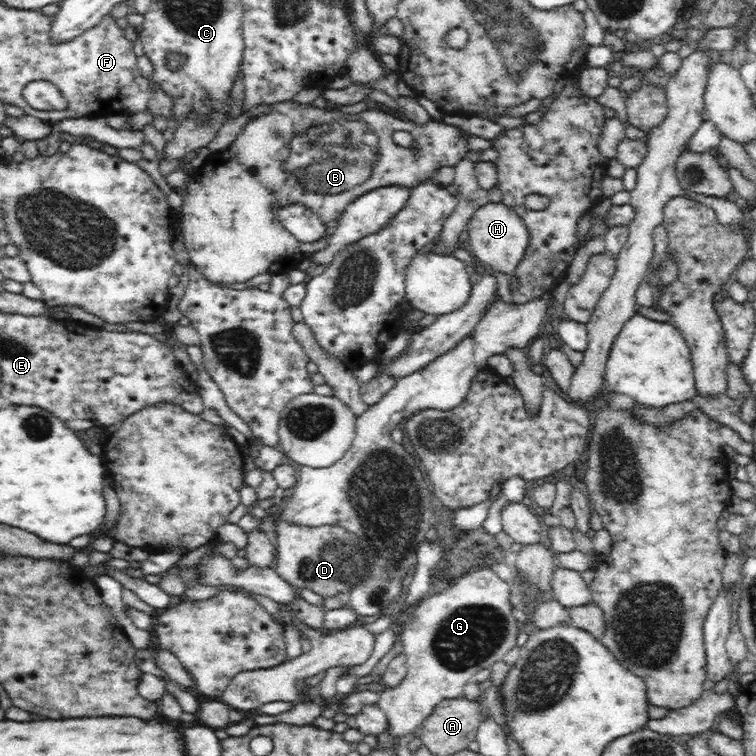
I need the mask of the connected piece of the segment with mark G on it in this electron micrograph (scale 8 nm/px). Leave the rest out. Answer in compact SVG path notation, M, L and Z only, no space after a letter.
M486 567L455 579L447 589L414 606L399 637L407 661L406 676L399 685L378 692L377 705L387 716L389 732L406 736L421 728L441 700L460 697L477 672L504 660L520 632L510 597L510 583Z

